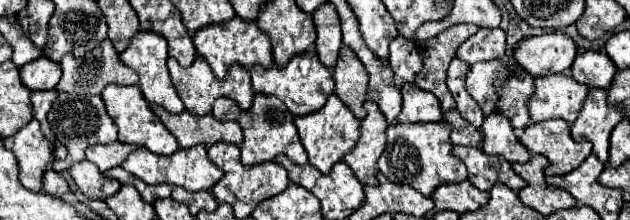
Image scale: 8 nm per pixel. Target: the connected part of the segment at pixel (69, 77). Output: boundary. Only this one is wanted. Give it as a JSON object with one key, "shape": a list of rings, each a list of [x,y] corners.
{"shape":[[[105,39],[89,57],[85,59],[75,59],[73,55],[65,55],[61,59],[61,69],[63,69],[63,75],[61,75],[61,81],[57,83],[57,91],[65,91],[65,93],[79,93],[79,95],[101,95],[103,89],[111,83],[117,83],[117,85],[137,85],[139,83],[139,77],[133,75],[133,69],[125,67],[119,59],[119,53],[113,49],[111,41]]]}

